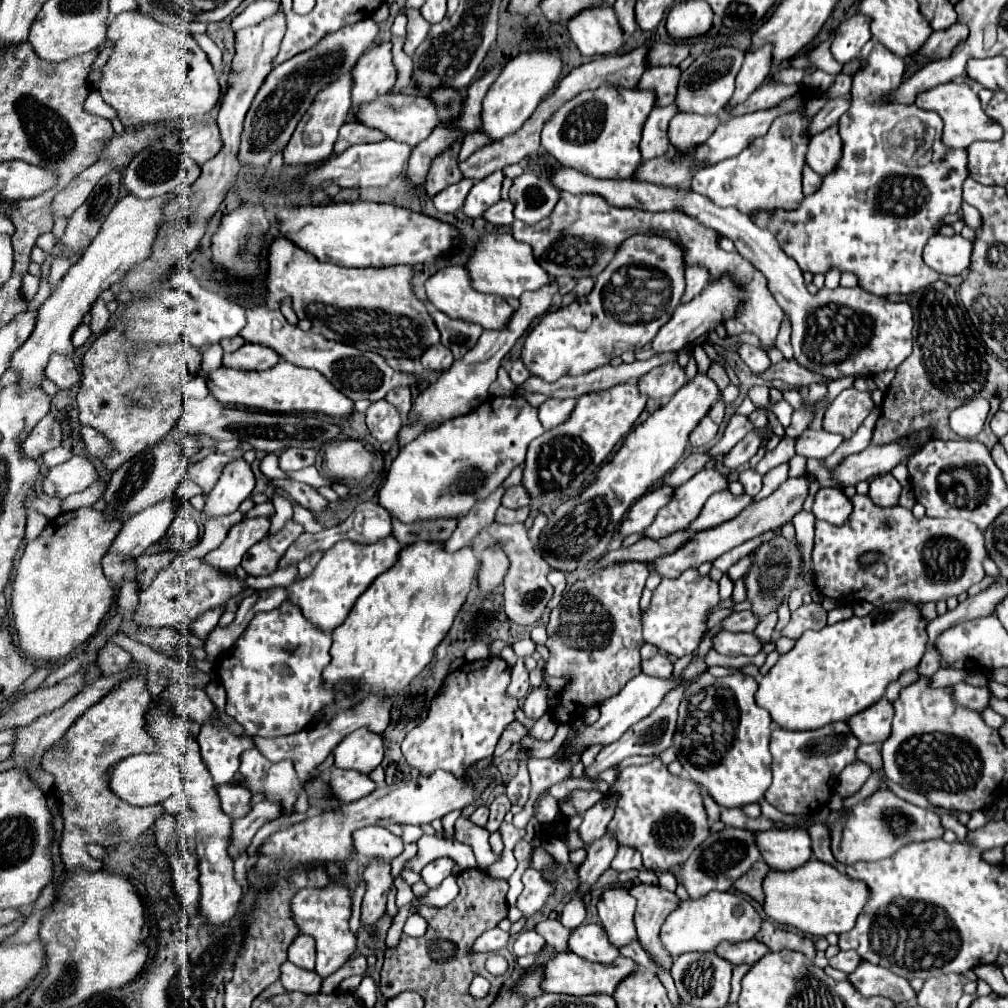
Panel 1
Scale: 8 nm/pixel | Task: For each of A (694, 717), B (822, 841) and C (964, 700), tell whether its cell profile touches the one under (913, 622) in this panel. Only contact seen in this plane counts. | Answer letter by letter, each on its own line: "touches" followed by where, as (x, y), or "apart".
A: touches (760, 706)
B: apart
C: apart

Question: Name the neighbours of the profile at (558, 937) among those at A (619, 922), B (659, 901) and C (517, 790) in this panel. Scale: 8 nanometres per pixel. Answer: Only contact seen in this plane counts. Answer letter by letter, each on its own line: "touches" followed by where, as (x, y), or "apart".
A: apart
B: apart
C: apart

